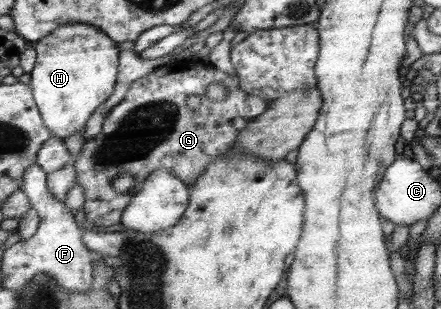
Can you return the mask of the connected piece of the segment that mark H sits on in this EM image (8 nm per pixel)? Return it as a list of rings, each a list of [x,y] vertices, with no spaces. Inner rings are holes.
[[[72,22],[58,26],[45,38],[32,43],[36,50],[36,65],[31,70],[30,85],[34,101],[42,112],[43,123],[51,130],[53,137],[61,140],[79,134],[85,129],[91,115],[103,106],[112,94],[118,80],[119,45],[96,26],[84,22]]]

